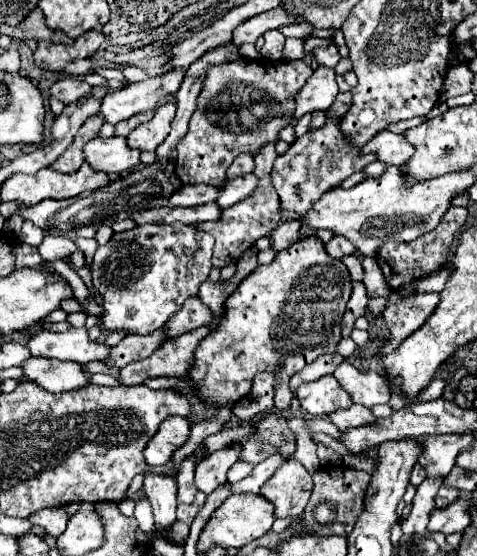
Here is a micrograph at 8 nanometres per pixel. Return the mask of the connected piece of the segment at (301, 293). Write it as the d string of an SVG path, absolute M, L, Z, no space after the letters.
M308 236L278 252L272 264L258 266L242 284L232 292L226 304L226 312L218 324L216 332L210 332L202 344L196 348L196 366L192 366L190 382L198 390L200 398L212 402L216 406L236 402L248 394L252 388L252 380L264 368L276 368L280 364L284 372L280 372L280 388L276 390L274 404L278 410L288 410L292 394L288 390L288 380L296 372L300 372L306 364L314 362L318 356L326 352L334 352L340 336L340 322L350 300L352 278L344 262L328 256L324 242L318 236Z

